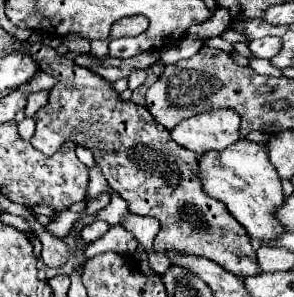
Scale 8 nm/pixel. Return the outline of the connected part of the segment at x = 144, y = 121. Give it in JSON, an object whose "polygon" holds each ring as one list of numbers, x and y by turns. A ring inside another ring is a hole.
{"polygon":[[33,44,27,46,27,50,41,64,43,72,59,80,51,88,49,104,33,116,35,134,31,144,35,150,53,156,65,140,91,148,109,186,129,204,129,212,153,216,161,222,161,230,153,242,155,252,205,256,239,278,261,274,247,232,229,214,223,202,211,198,203,190,197,176,197,154,173,142,169,130,159,126,145,106,121,102,111,84,91,70,77,66,45,44],[171,170,179,172,177,184,169,180]]}

